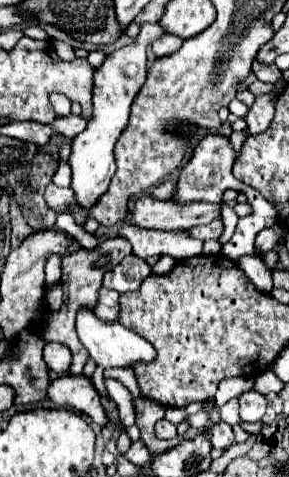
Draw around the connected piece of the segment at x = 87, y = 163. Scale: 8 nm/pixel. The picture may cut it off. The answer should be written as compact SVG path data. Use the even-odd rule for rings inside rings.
M144 23L140 27L140 33L136 41L128 47L122 47L108 55L100 69L94 73L94 111L88 127L74 137L72 143L72 155L70 155L70 167L72 167L72 189L84 207L94 205L94 201L108 189L108 183L112 179L112 173L116 171L116 159L114 159L114 145L122 131L128 125L130 119L130 107L140 93L142 85L146 83L146 49L152 41L166 35L164 27L158 23Z

